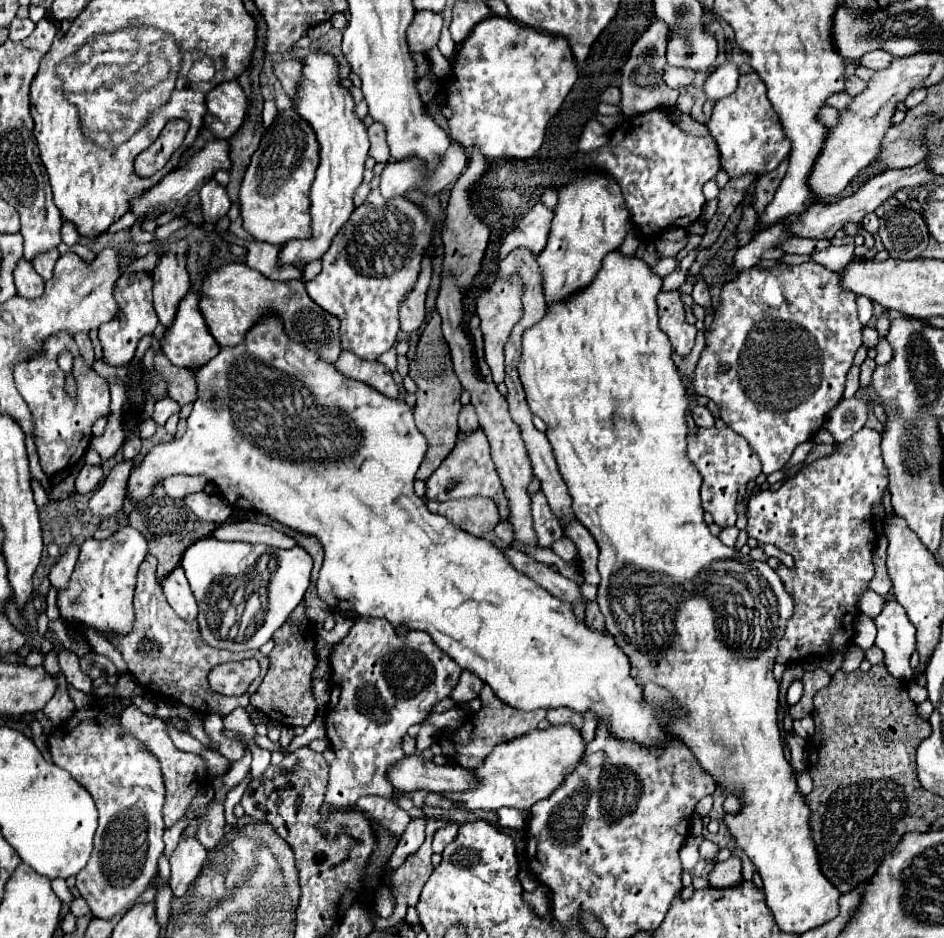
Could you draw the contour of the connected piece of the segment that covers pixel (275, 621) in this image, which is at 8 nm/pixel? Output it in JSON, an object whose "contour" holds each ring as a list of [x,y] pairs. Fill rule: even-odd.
{"contour":[[[213,536],[195,542],[189,546],[189,550],[185,550],[181,568],[185,570],[199,606],[197,622],[201,636],[213,648],[235,652],[261,648],[303,600],[309,586],[311,566],[311,556],[301,546],[281,550],[267,544],[221,542]],[[251,592],[267,592],[267,602],[257,608],[257,612],[243,614],[241,608],[245,608],[245,602],[249,602]]]}

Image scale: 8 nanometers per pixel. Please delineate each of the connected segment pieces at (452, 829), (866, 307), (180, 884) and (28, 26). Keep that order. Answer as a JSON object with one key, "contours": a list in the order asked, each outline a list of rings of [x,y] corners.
{"contours":[[[[449,824],[449,826],[441,828],[441,830],[437,830],[435,836],[433,836],[433,852],[441,854],[443,848],[457,836],[457,828],[459,828],[459,824]]],[[[857,296],[857,306],[859,306],[859,318],[861,318],[861,322],[867,324],[871,320],[871,316],[873,316],[873,304],[871,304],[871,300],[865,298],[865,296]]],[[[181,836],[179,844],[171,852],[171,890],[175,896],[183,896],[189,884],[201,872],[207,858],[205,846],[193,836]]],[[[15,18],[9,26],[9,40],[15,40],[15,42],[25,40],[33,32],[33,28],[35,28],[35,24],[29,18],[25,18],[25,20]]]]}

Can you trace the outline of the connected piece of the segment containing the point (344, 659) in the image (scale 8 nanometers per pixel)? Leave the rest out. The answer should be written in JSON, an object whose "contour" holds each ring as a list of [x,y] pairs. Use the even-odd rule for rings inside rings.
{"contour":[[[355,618],[355,622],[353,622],[349,634],[347,634],[343,640],[339,640],[339,642],[331,648],[329,664],[331,664],[333,674],[331,674],[331,678],[329,678],[329,688],[331,688],[329,694],[331,694],[331,700],[329,700],[329,706],[327,706],[327,712],[325,712],[325,728],[327,728],[327,740],[329,740],[329,744],[331,744],[331,750],[335,752],[335,758],[331,760],[331,768],[329,768],[329,786],[327,786],[325,802],[331,804],[331,806],[335,806],[335,808],[347,808],[347,806],[351,808],[351,806],[355,806],[355,802],[357,802],[361,796],[373,794],[373,796],[391,798],[391,796],[395,796],[395,788],[389,784],[385,772],[387,772],[387,768],[389,768],[393,762],[397,762],[397,758],[403,756],[403,750],[401,750],[401,738],[403,738],[403,734],[407,732],[409,726],[425,722],[429,710],[431,710],[439,700],[443,700],[443,698],[447,698],[447,696],[451,694],[453,686],[457,684],[457,680],[459,680],[459,676],[461,676],[461,668],[459,668],[457,662],[453,662],[443,650],[437,648],[437,644],[429,638],[429,634],[419,632],[419,630],[409,630],[405,636],[399,636],[399,634],[395,632],[395,628],[389,626],[389,622],[385,622],[383,618],[381,618],[381,620],[379,620],[379,618],[377,618],[377,620],[375,620],[375,618]]]}

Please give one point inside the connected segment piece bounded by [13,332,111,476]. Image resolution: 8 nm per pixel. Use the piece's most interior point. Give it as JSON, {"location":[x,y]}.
{"location":[62,425]}

